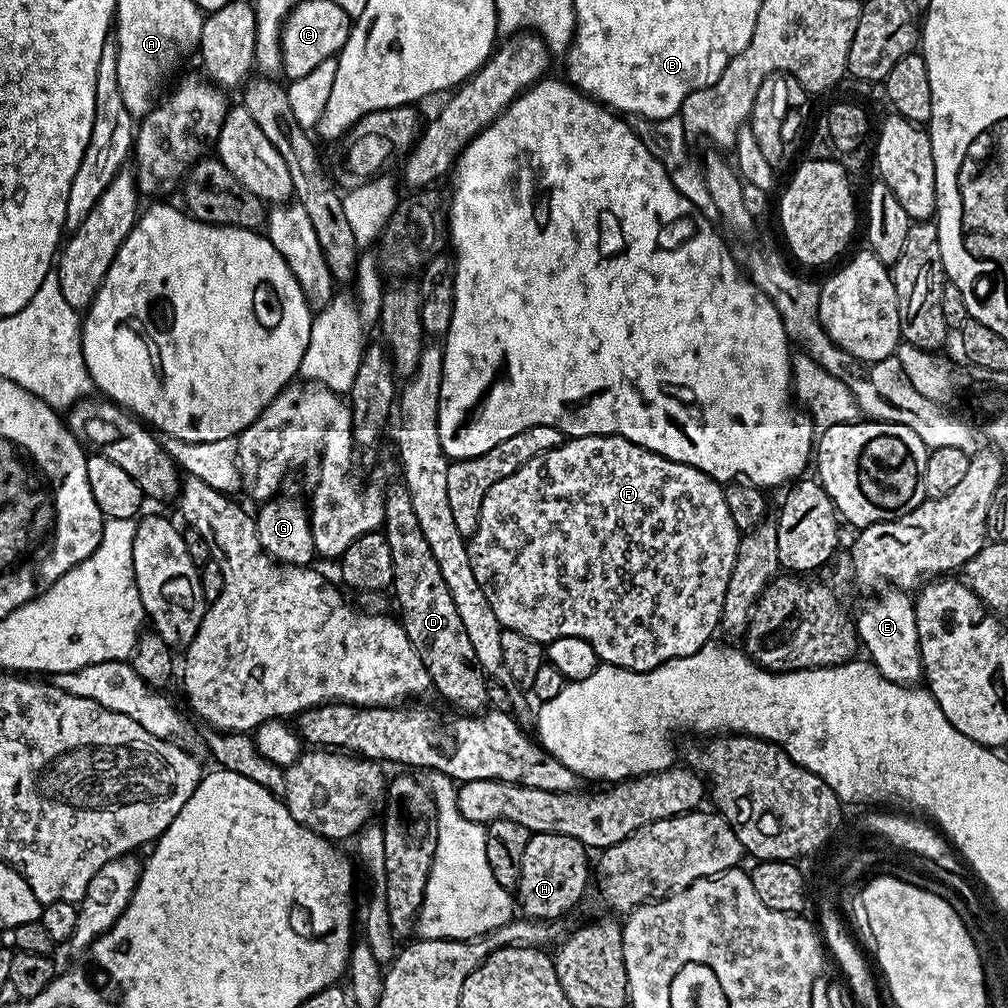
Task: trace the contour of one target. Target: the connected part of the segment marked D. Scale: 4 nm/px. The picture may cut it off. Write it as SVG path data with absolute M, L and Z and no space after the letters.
M403 482L384 488L382 531L386 542L390 542L390 554L394 557L394 578L390 592L396 595L396 604L400 607L398 619L406 630L406 638L410 638L410 646L418 650L418 658L422 658L422 666L426 666L432 688L440 691L441 698L449 700L457 708L457 713L483 713L489 707L489 681L470 646L450 589L438 570L429 543L418 526L413 503L410 502L410 492Z

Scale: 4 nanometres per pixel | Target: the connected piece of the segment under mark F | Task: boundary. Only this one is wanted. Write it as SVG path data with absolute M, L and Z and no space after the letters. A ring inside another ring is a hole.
M574 436L565 439L564 443L558 445L557 448L542 454L538 458L530 458L530 462L526 462L526 466L514 470L514 474L510 474L510 478L502 478L502 482L494 482L494 486L490 486L490 490L486 490L486 498L482 498L482 510L478 518L478 526L467 541L467 548L474 577L478 580L478 586L486 594L486 602L490 602L490 610L494 610L494 614L498 614L498 622L501 628L518 634L526 634L526 638L537 640L541 646L547 646L551 640L557 640L558 638L582 638L586 642L590 642L590 646L594 646L597 661L613 664L619 668L628 668L632 672L649 672L651 668L665 664L667 660L686 658L690 654L694 654L701 646L709 643L715 637L712 635L715 632L717 634L718 629L721 627L720 615L722 614L723 598L726 596L726 586L729 585L730 572L734 570L735 556L738 554L741 537L742 533L738 530L738 526L734 526L734 518L730 518L730 509L726 506L721 481L711 480L706 474L702 474L702 470L698 470L694 466L674 462L662 454L646 450L621 436Z

